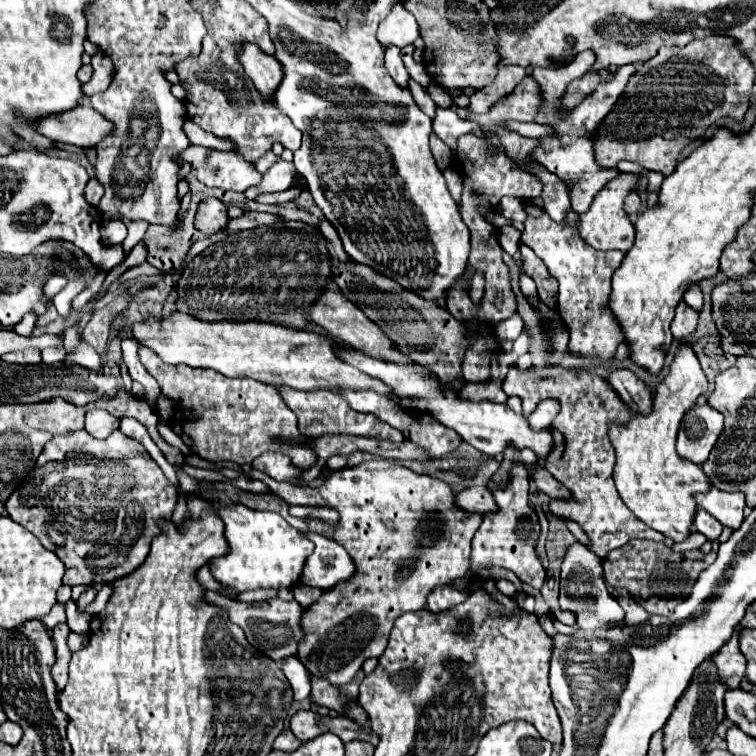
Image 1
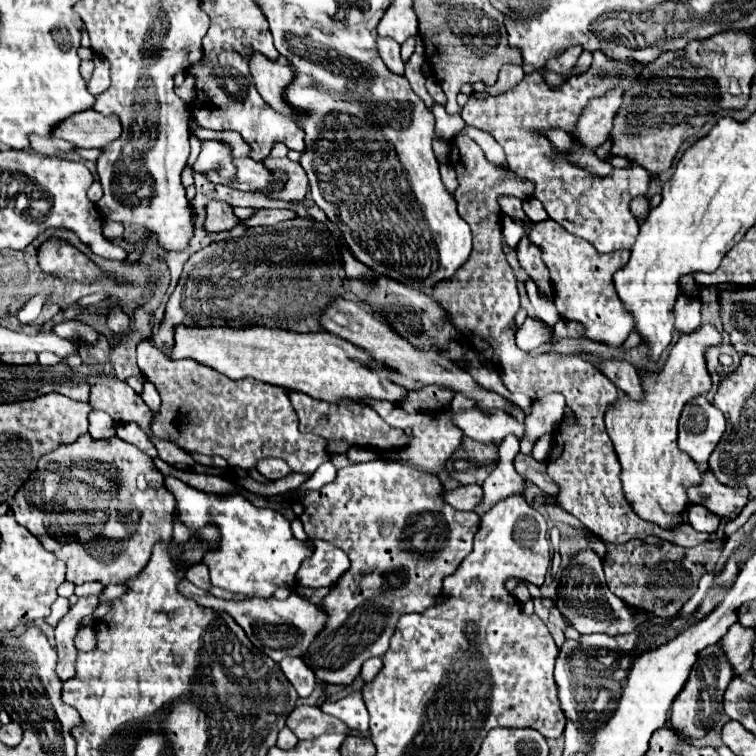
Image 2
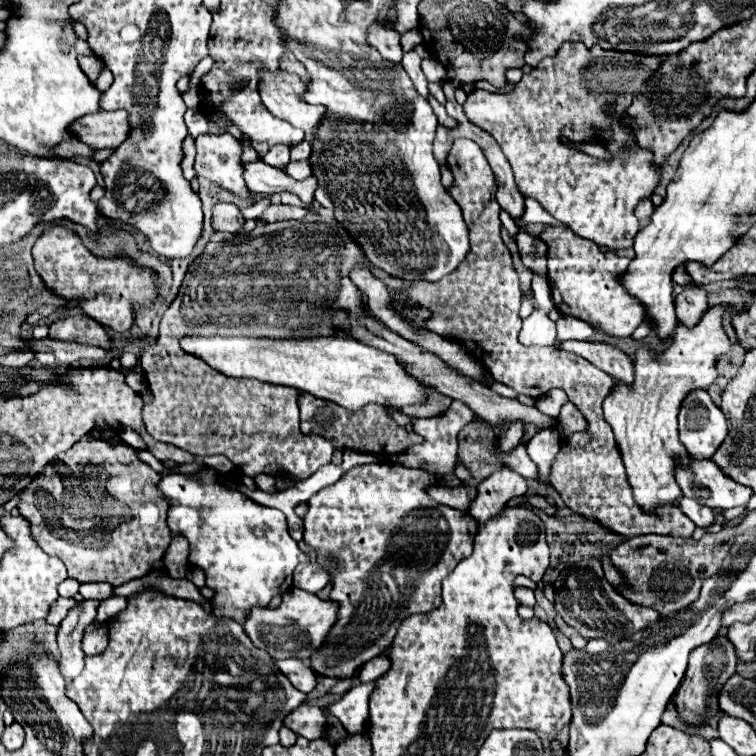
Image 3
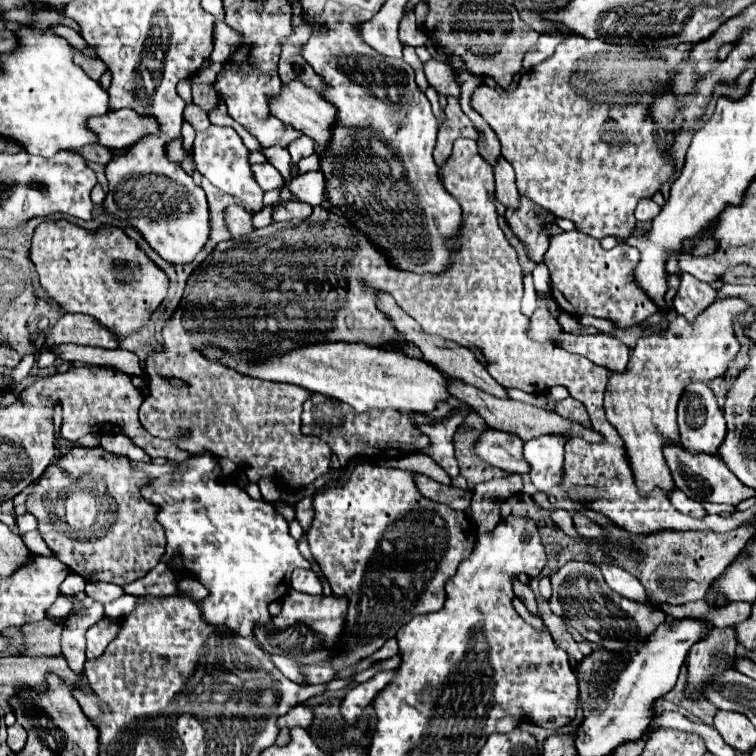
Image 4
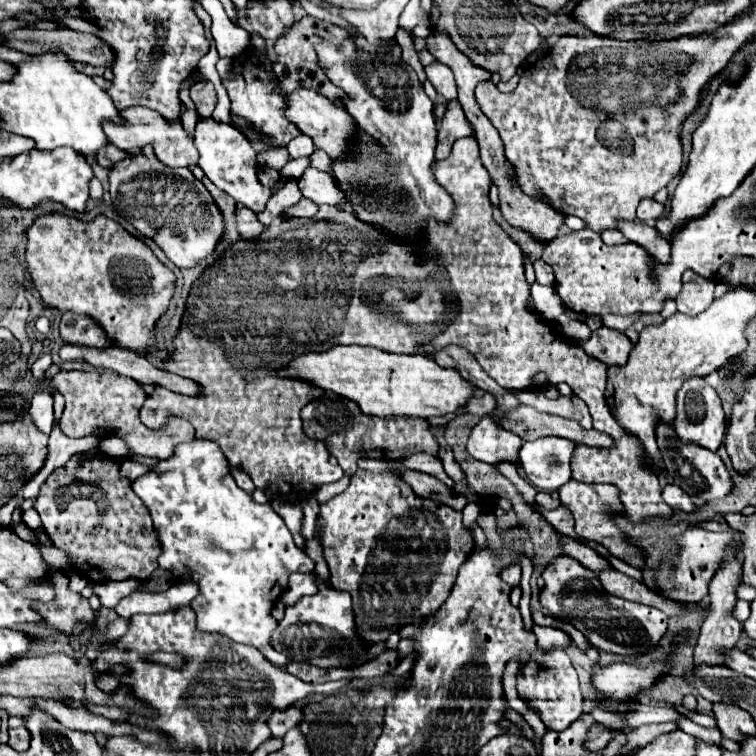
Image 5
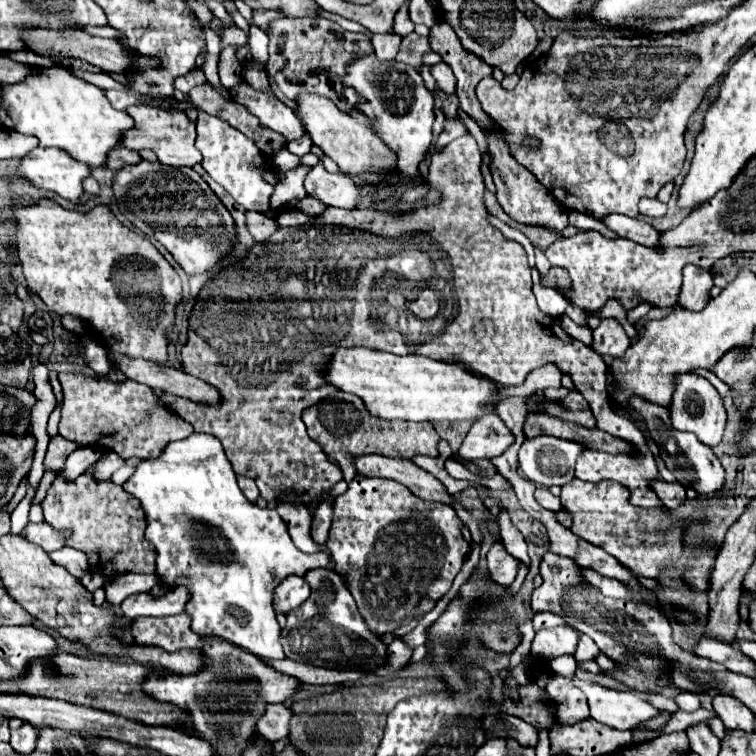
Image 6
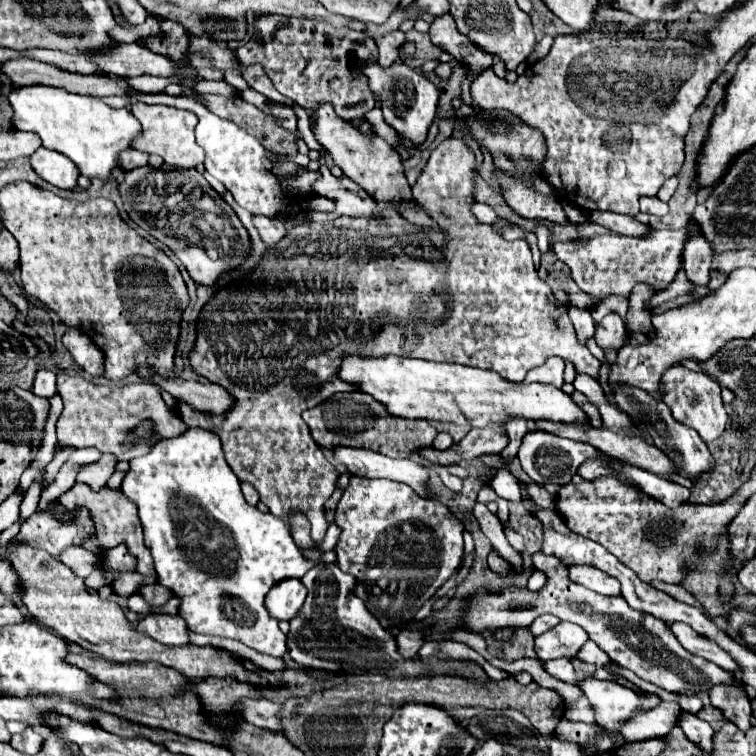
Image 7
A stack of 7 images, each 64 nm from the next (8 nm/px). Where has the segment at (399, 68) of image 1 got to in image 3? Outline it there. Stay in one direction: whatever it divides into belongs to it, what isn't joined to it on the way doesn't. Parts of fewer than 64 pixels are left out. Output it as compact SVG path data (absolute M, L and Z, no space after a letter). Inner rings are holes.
M384 22L372 24L368 30L368 44L374 46L384 60L388 62L400 62L402 60L402 48L400 48L400 36L392 32L392 28L384 28Z

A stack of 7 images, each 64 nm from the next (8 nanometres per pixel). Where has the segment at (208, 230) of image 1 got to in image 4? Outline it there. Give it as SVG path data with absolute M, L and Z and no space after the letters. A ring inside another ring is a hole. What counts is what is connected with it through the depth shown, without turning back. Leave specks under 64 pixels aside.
M228 206L224 210L224 220L226 220L226 228L228 232L236 238L236 236L244 236L248 232L252 232L252 214L248 210L244 210L242 206Z

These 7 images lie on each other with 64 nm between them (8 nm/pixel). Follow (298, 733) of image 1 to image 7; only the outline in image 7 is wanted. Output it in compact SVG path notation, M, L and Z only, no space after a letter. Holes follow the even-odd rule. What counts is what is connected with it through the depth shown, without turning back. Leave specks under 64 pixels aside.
M240 700L248 708L248 722L256 728L264 728L272 734L282 734L282 724L280 724L280 714L282 706L272 702L272 700Z

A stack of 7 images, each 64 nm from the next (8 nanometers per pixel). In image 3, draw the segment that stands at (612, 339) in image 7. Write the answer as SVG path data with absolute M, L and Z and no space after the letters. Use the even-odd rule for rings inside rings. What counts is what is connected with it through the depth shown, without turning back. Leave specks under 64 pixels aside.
M566 340L560 344L560 348L574 352L588 362L592 362L596 368L610 374L620 384L632 384L634 382L634 364L632 360L620 352L618 348L610 344L592 344L582 340Z

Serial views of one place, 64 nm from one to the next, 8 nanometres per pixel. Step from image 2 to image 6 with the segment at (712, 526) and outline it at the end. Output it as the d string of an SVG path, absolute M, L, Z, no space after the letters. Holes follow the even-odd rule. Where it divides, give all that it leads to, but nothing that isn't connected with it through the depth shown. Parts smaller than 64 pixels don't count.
M656 480L656 484L652 484L652 488L656 488L656 494L660 496L660 500L664 502L666 508L678 508L686 502L686 488L676 482L670 484L670 482Z

